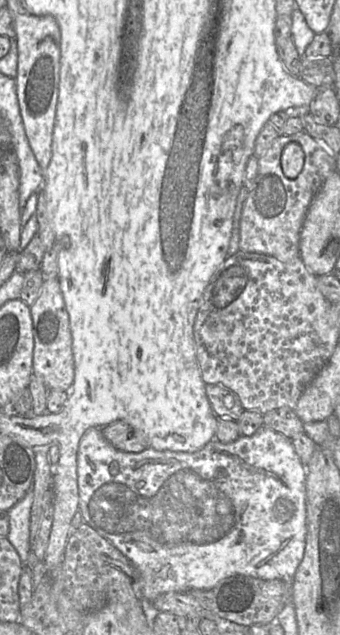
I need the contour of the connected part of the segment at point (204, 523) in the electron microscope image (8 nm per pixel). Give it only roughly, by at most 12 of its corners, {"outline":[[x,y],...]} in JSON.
{"outline":[[263,425],[77,452],[83,520],[152,602],[292,582],[306,466]]}

